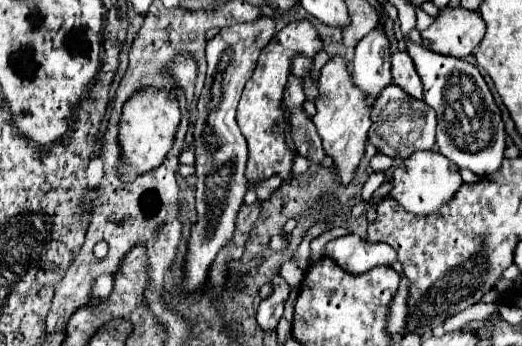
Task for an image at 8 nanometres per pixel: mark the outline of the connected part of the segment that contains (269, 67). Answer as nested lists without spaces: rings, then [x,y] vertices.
[[[294,21],[280,29],[272,41],[262,49],[260,61],[244,87],[242,99],[238,103],[238,115],[236,121],[242,129],[242,135],[248,141],[248,167],[246,167],[246,179],[248,181],[260,181],[268,179],[274,173],[278,173],[282,179],[290,175],[292,169],[292,151],[288,149],[284,141],[284,115],[280,111],[282,95],[284,95],[284,85],[290,75],[290,59],[296,53],[314,57],[316,51],[322,49],[322,41],[318,33],[314,31],[312,23],[308,21]]]

